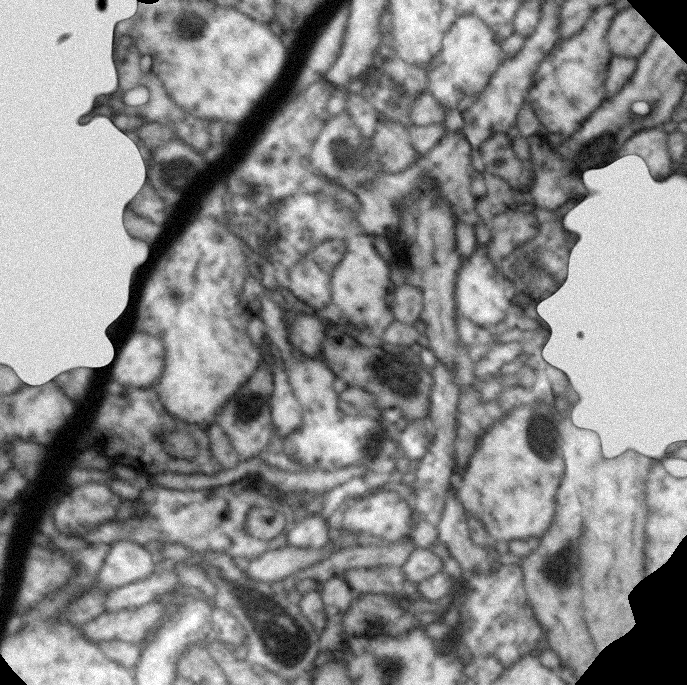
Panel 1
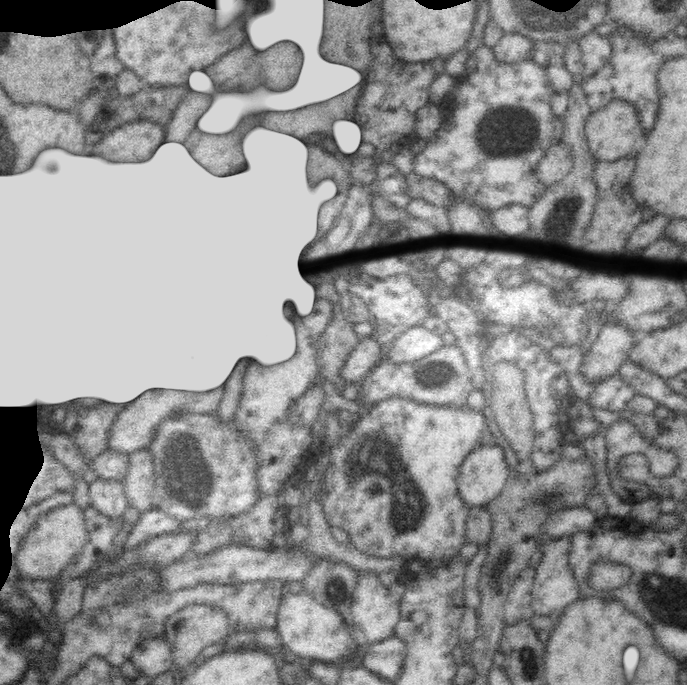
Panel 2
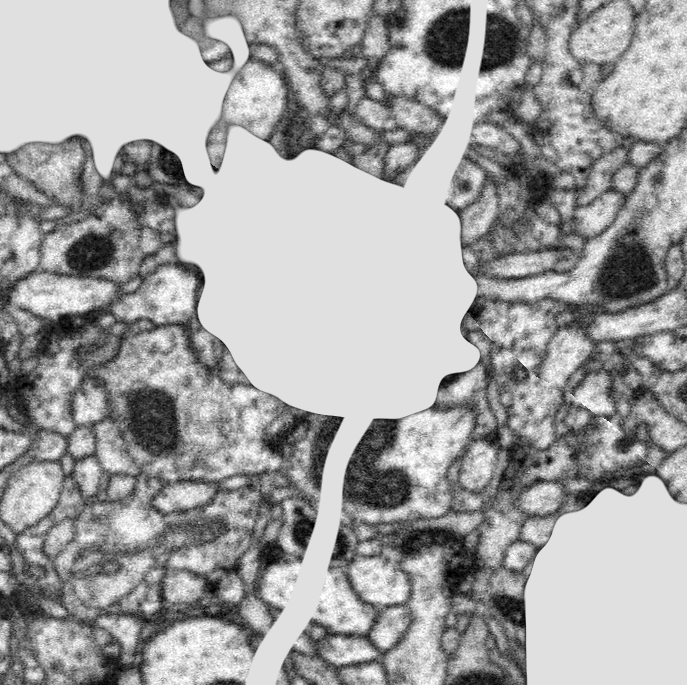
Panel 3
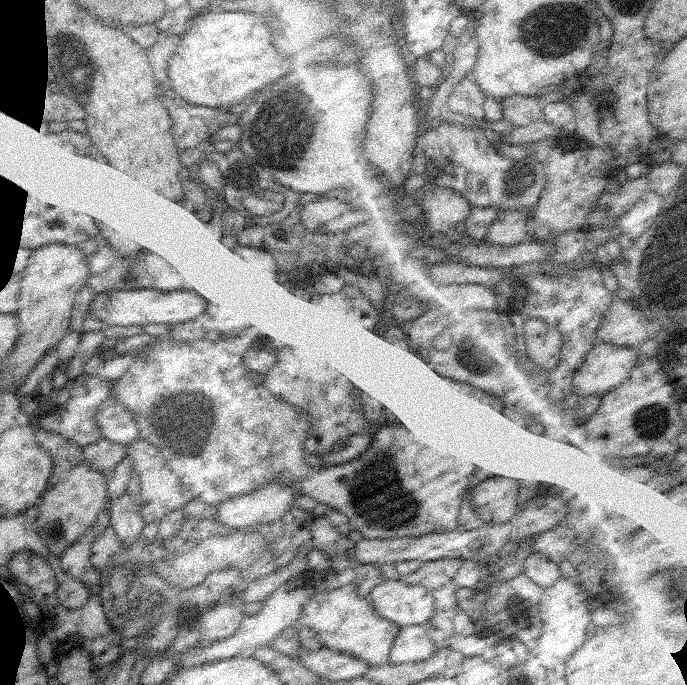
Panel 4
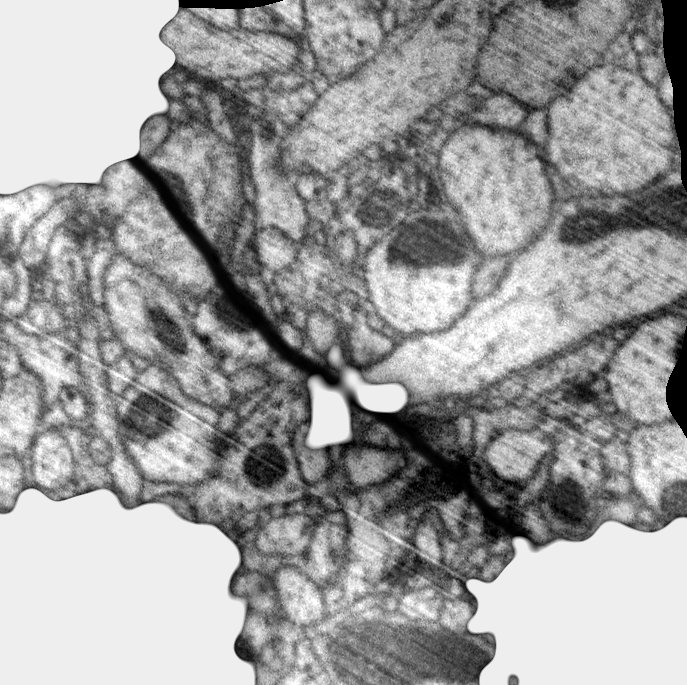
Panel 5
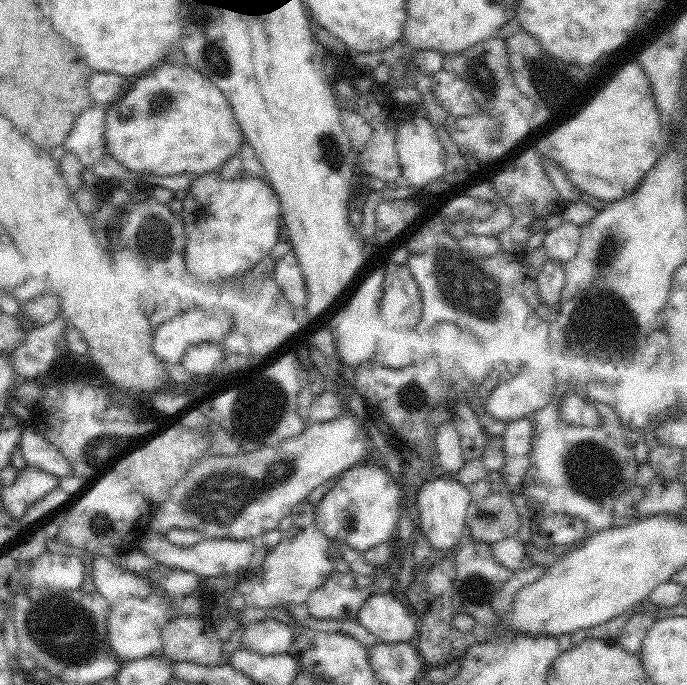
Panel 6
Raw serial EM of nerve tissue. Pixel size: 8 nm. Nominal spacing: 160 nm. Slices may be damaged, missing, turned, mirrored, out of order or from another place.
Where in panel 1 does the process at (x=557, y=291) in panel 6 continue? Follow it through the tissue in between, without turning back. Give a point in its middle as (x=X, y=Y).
(x=196, y=666)

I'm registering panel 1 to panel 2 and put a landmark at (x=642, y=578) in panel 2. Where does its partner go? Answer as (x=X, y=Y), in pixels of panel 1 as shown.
(x=4, y=419)

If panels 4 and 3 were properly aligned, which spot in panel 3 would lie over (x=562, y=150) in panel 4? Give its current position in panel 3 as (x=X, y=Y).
(x=502, y=163)

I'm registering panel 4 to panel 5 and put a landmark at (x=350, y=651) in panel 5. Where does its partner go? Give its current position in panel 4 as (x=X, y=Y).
(x=665, y=301)

